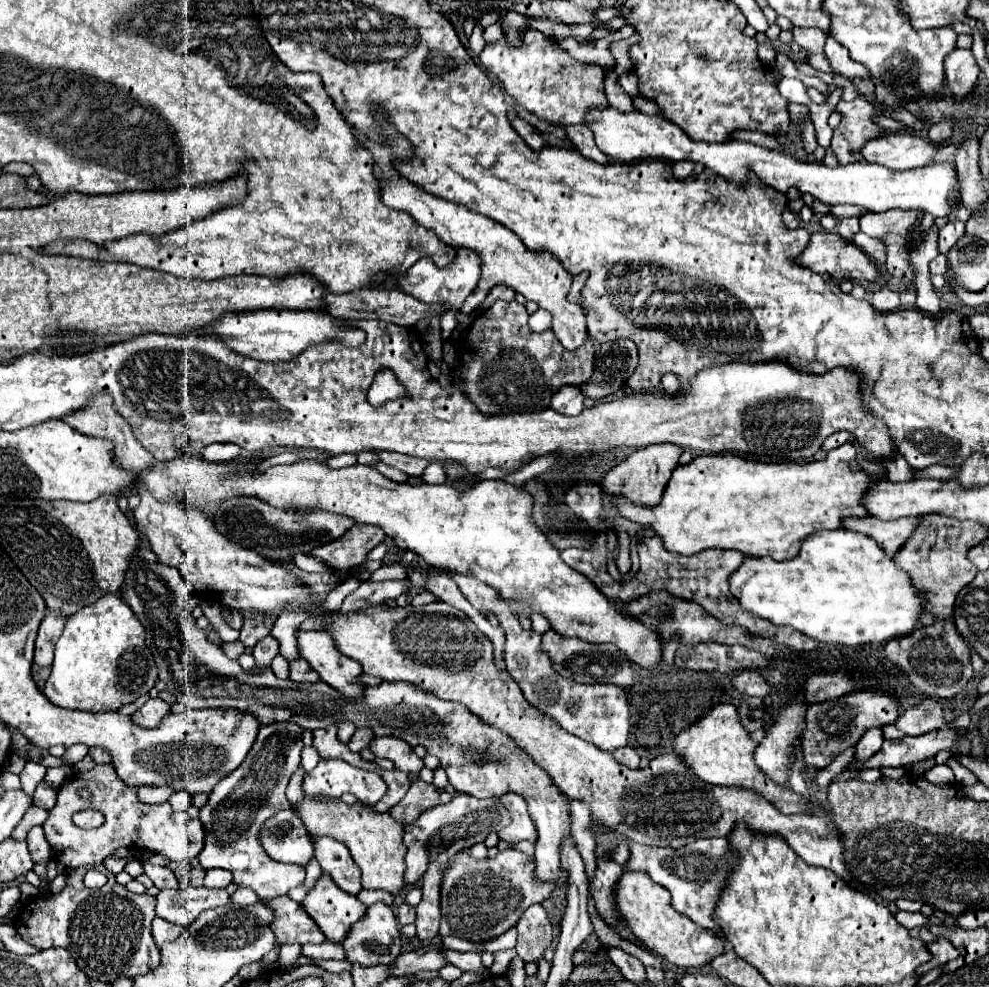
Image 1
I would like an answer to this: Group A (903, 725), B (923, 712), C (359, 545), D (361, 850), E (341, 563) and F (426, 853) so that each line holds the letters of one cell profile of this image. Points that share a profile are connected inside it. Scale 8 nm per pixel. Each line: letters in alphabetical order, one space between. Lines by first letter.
A B
C E
D
F

